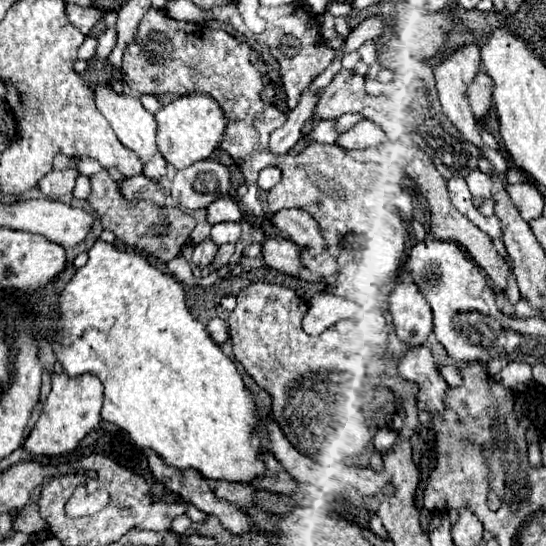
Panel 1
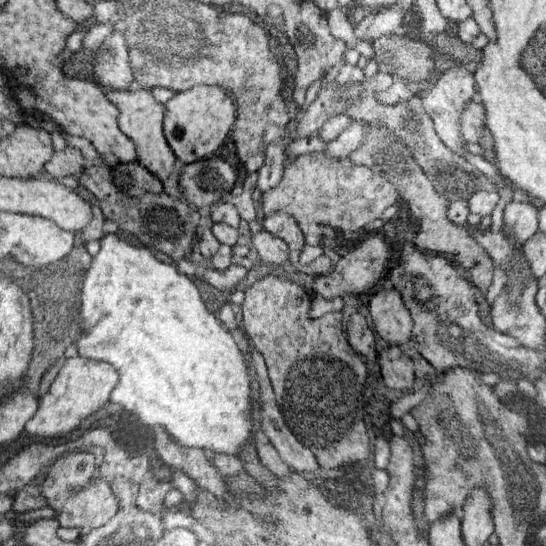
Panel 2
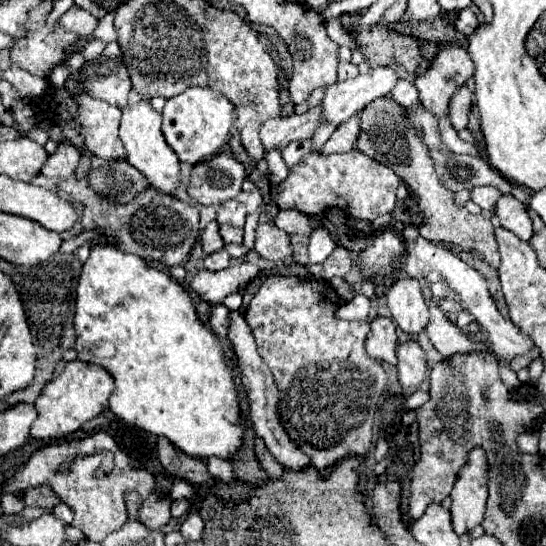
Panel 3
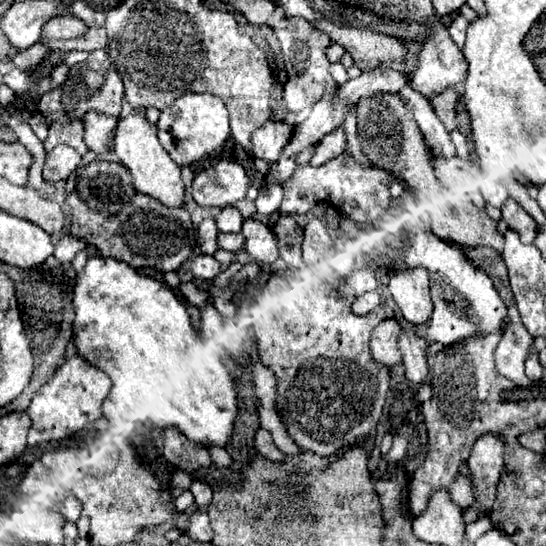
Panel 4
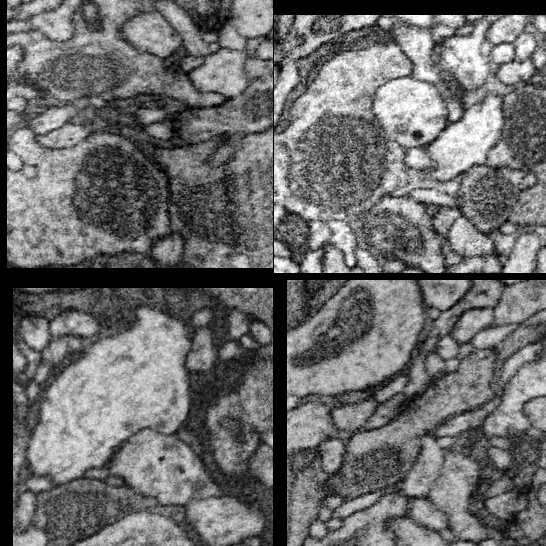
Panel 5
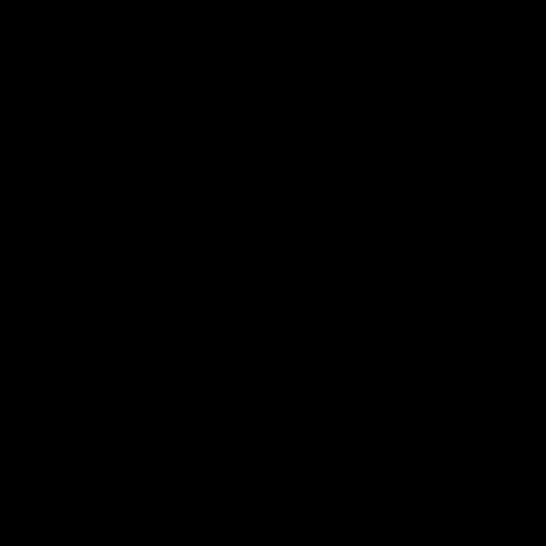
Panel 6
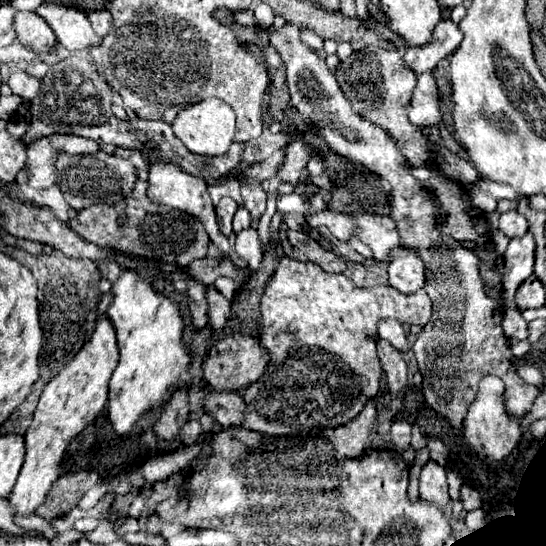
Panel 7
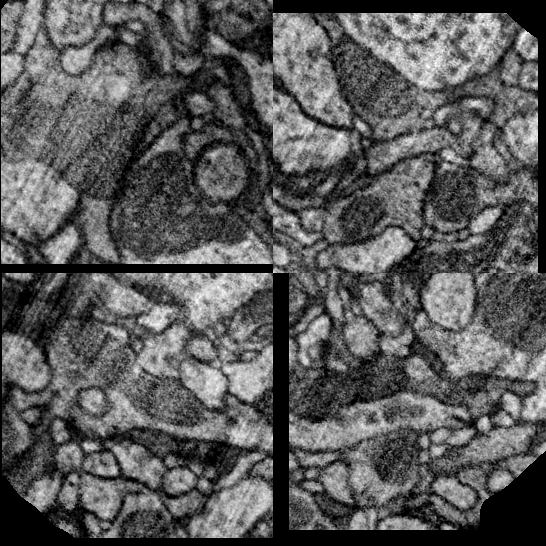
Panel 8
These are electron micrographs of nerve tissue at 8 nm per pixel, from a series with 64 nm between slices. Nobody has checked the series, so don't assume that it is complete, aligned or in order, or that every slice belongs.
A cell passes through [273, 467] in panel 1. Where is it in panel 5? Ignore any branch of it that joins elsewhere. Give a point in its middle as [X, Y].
[168, 252]

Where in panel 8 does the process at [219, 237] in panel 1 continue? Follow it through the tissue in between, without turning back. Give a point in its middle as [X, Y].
[174, 245]

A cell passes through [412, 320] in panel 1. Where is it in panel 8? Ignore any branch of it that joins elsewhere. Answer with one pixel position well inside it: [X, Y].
[208, 386]

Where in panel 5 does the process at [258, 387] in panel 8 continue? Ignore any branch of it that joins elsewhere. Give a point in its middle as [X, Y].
[543, 376]

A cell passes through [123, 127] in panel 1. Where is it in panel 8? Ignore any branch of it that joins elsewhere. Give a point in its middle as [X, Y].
[376, 256]

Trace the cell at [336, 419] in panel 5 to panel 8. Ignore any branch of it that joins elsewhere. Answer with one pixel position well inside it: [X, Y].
[333, 477]

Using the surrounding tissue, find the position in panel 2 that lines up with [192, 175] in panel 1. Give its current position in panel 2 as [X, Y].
[192, 169]

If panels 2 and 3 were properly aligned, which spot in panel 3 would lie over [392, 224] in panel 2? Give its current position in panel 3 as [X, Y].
[399, 214]

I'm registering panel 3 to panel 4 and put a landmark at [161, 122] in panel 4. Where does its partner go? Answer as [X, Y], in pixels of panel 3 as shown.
[167, 118]

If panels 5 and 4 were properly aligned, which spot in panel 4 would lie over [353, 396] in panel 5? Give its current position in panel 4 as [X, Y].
[457, 109]

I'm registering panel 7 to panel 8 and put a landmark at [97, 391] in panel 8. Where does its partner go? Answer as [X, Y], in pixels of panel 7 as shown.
[472, 338]

